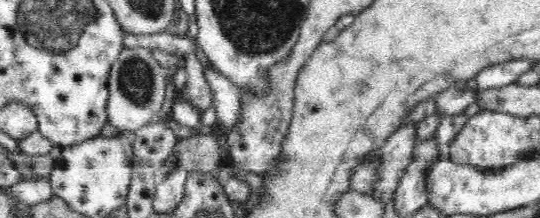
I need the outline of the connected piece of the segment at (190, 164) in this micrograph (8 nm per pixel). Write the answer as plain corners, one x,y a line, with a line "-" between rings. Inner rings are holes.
195,133
178,140
172,154
177,156
176,168
182,166
186,171
198,170
215,173
222,159
222,147
216,135

